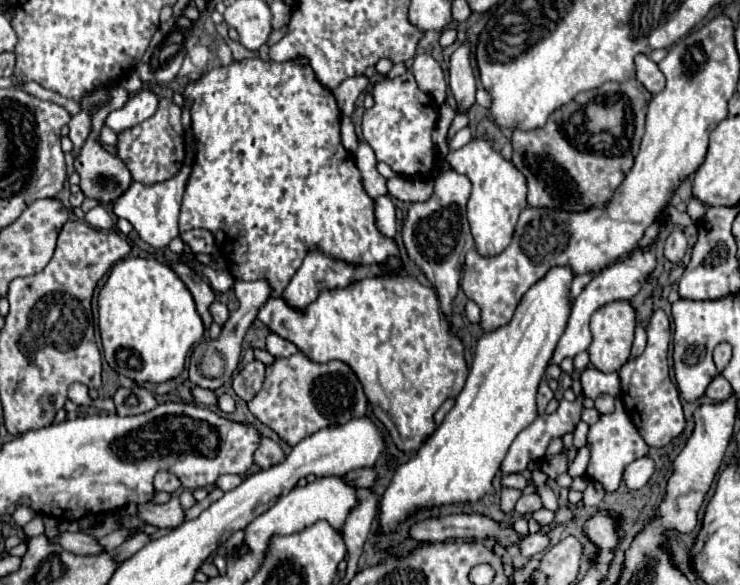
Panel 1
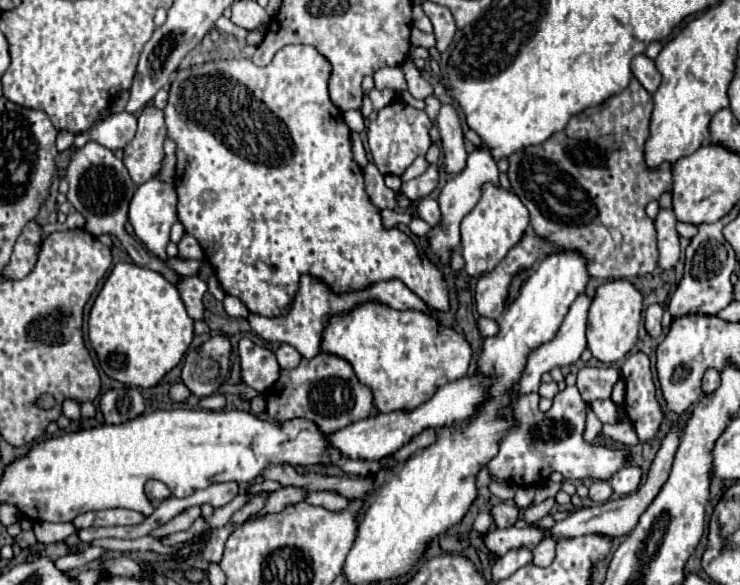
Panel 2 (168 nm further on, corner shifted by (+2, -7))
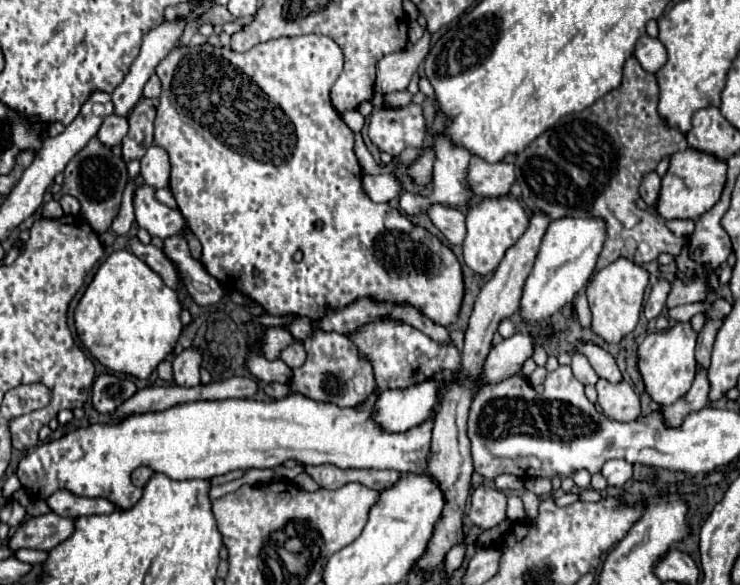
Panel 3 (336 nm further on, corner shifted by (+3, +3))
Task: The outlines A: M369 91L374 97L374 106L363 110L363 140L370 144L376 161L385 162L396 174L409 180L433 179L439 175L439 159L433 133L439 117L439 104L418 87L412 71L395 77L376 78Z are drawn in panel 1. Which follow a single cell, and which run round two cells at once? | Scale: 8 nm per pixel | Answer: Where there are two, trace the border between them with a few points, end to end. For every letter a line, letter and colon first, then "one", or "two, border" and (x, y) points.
A: one

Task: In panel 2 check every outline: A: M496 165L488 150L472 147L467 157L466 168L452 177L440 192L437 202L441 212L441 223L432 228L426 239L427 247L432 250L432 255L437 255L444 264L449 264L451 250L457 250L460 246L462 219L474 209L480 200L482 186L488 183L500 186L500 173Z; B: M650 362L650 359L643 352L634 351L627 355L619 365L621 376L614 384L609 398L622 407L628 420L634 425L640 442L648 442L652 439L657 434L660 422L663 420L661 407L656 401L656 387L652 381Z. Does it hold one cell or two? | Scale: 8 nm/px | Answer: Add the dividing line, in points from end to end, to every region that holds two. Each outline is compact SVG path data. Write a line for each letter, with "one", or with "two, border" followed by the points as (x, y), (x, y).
A: one
B: two, border (621, 375), (625, 386), (622, 406)

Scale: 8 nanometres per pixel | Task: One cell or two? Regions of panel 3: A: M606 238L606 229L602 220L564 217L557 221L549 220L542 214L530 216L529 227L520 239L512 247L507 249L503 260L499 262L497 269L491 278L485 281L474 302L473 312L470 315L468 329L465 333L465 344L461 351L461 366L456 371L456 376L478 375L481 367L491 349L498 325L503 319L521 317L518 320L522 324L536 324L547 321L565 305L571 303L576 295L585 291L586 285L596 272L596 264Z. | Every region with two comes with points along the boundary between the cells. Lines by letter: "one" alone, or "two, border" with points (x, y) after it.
A: two, border (551, 221), (546, 227), (530, 271), (524, 281), (517, 315)

